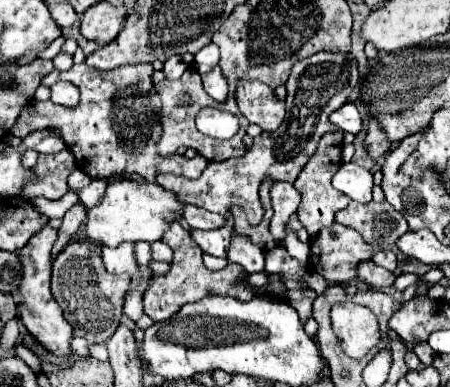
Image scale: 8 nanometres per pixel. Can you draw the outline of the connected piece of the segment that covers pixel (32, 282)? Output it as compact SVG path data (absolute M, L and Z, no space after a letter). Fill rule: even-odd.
M49 224L41 228L41 232L37 232L25 248L19 250L19 258L23 264L23 280L19 286L19 294L23 298L23 304L19 306L19 314L21 314L21 322L27 328L27 332L41 344L45 346L51 354L59 356L59 358L71 358L71 340L73 340L73 326L69 326L69 322L63 318L61 308L57 306L57 302L51 296L51 288L49 288L49 276L51 276L51 246L57 238L57 230L51 228Z

